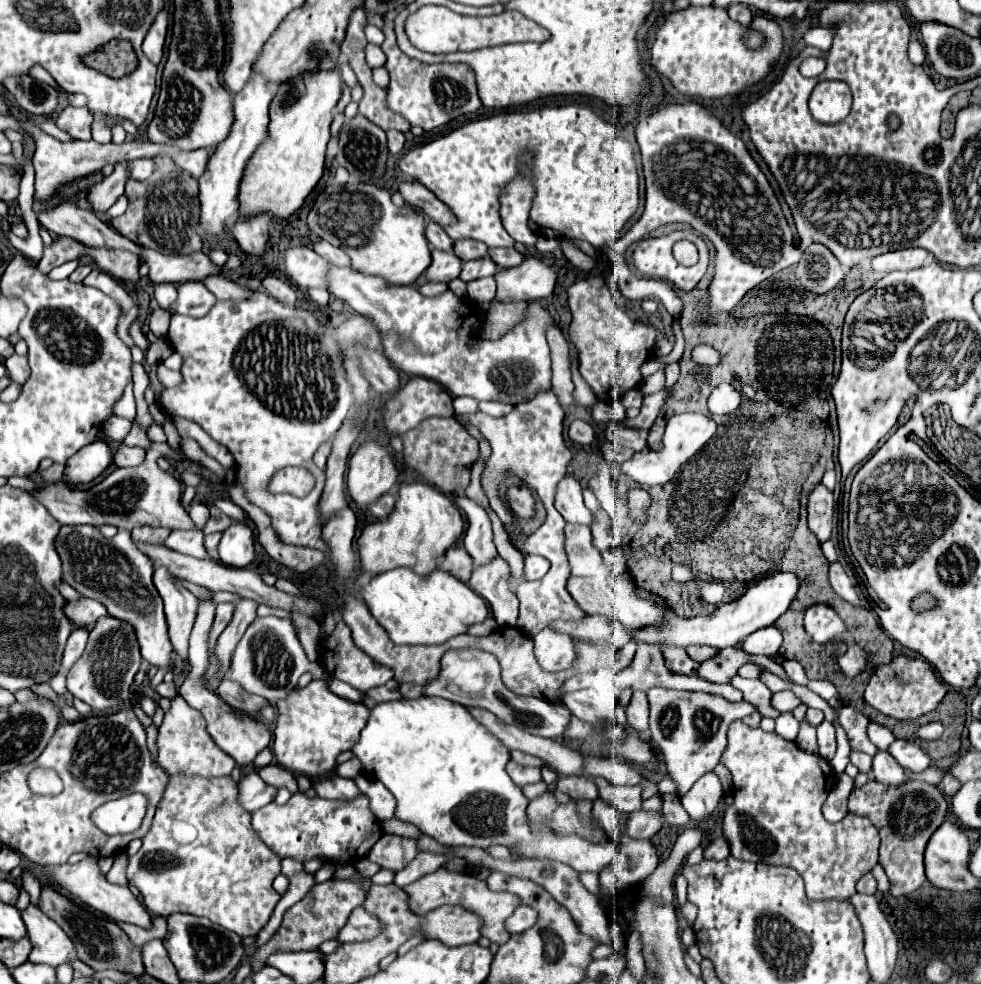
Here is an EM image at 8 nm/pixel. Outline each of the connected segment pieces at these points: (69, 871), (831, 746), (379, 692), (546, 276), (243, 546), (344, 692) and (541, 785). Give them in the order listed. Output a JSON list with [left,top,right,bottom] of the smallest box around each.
[[50,857,152,929],[818,721,836,757],[362,679,402,709],[494,257,556,303],[218,523,254,567],[329,678,365,702],[523,781,548,801]]

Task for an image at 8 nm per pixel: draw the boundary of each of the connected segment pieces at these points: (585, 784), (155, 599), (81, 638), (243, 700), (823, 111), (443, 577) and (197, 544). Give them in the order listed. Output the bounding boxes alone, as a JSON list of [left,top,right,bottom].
[[556,777,598,801],[56,525,172,669],[62,627,88,673],[216,677,268,717],[810,81,852,123],[362,567,488,645],[166,530,208,559]]

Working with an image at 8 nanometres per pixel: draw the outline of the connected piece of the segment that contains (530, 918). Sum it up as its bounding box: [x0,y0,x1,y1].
[508,905,536,933]

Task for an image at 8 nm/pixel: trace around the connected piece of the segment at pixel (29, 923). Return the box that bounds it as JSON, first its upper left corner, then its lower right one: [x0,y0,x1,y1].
[22,903,74,967]

